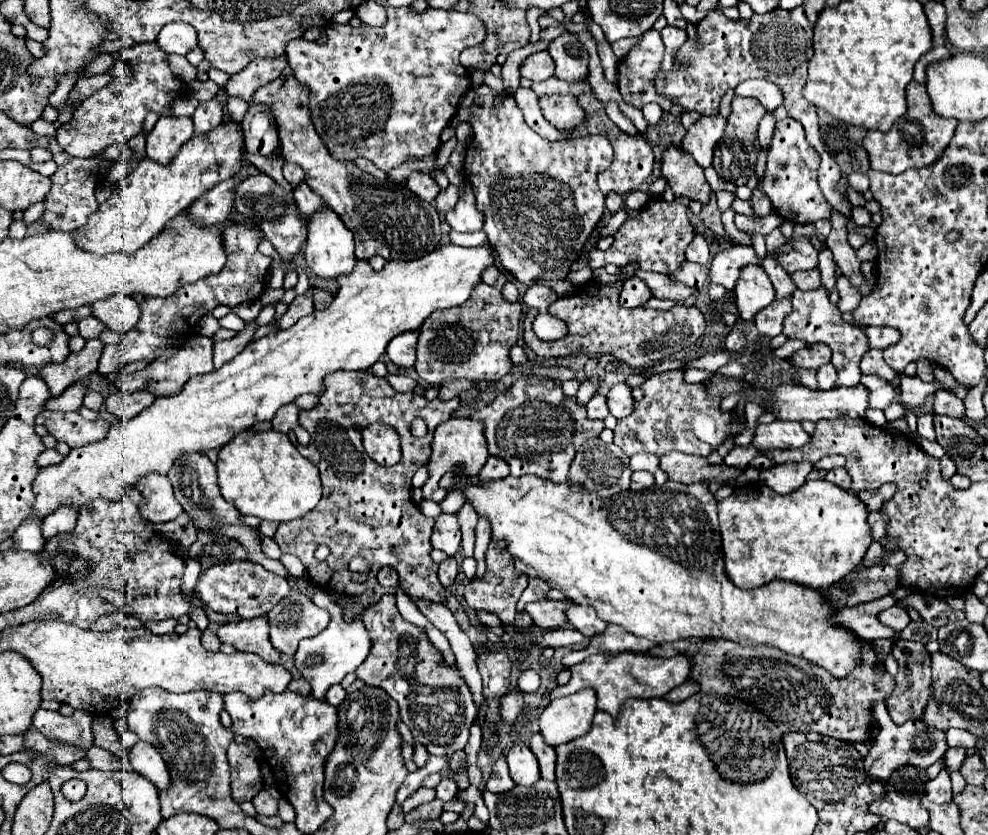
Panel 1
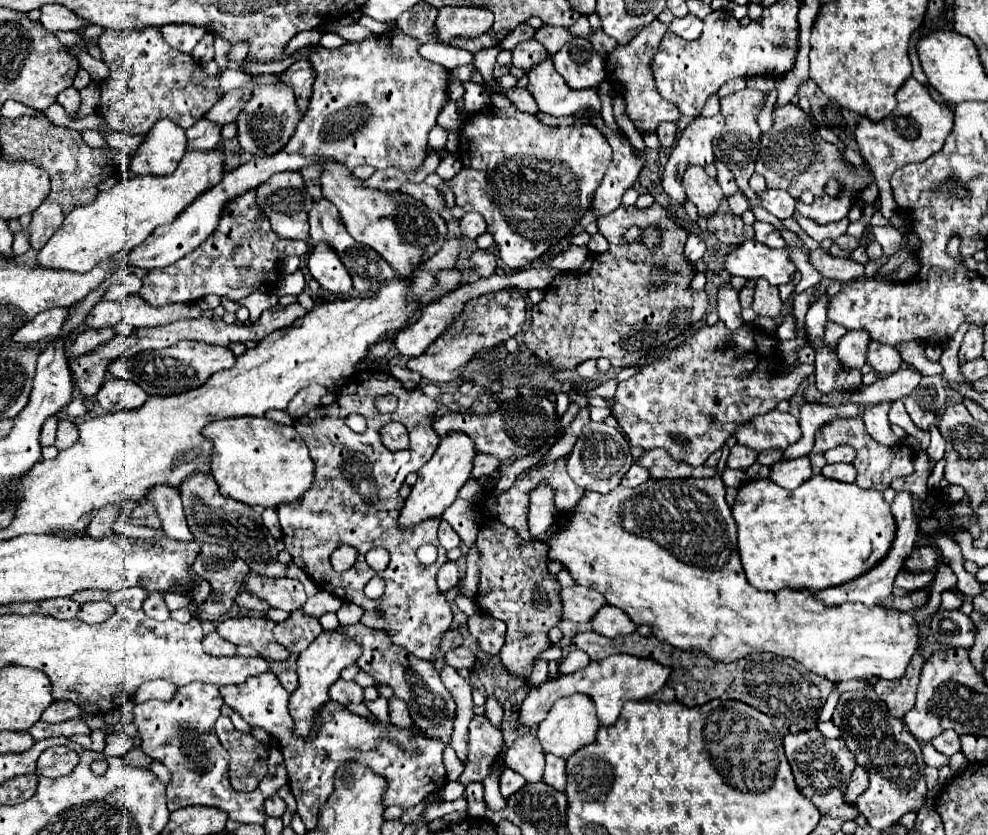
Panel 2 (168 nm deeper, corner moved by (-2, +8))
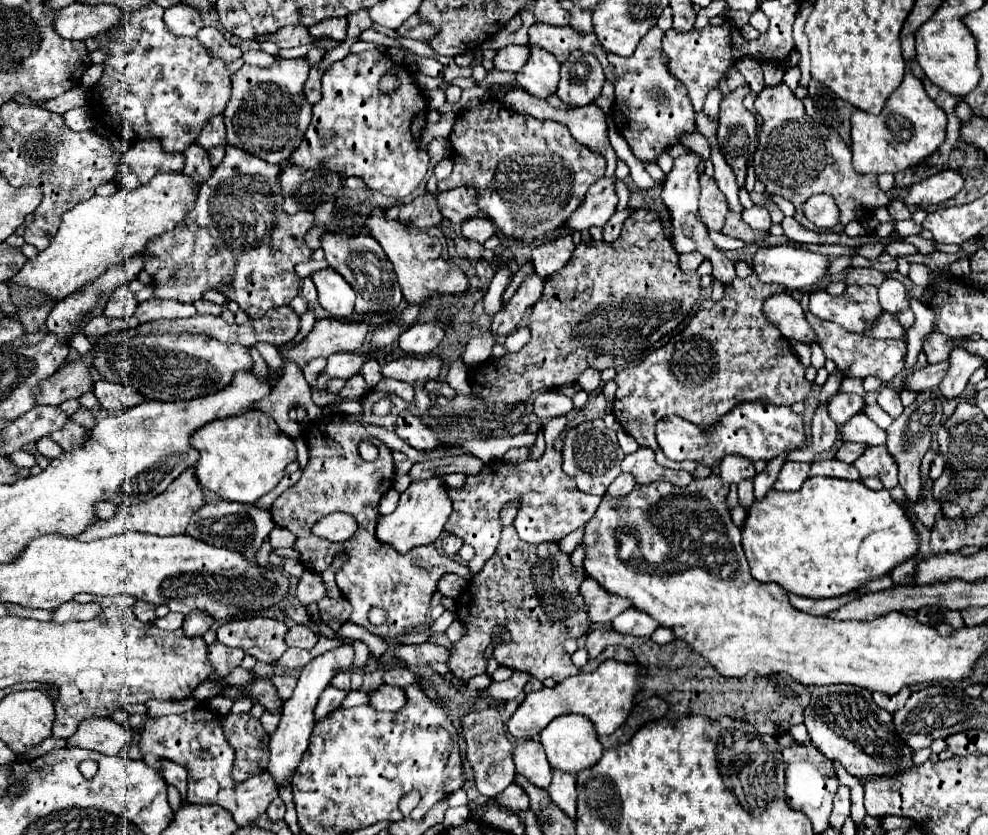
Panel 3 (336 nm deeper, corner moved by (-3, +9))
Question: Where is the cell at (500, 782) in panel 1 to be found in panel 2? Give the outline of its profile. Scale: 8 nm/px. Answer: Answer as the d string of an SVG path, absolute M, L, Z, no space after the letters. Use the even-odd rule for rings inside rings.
M504 769L502 771L502 775L500 775L500 793L502 793L504 799L508 799L514 791L522 789L524 785L526 785L526 781L524 781L522 775L514 773L512 769Z

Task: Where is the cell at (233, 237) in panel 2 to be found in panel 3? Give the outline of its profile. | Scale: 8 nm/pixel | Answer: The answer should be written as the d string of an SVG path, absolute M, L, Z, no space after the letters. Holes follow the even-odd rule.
M227 146L223 162L213 170L213 176L201 184L197 202L187 218L175 226L171 234L163 234L163 238L147 246L149 254L155 254L155 262L145 266L153 278L153 296L195 302L203 298L207 290L215 290L235 300L251 318L261 318L273 306L289 304L299 294L295 264L307 262L313 252L303 242L305 232L313 226L313 214L303 212L289 216L283 212L279 202L279 174L279 166L271 166L241 148ZM225 278L231 278L231 284L225 284Z

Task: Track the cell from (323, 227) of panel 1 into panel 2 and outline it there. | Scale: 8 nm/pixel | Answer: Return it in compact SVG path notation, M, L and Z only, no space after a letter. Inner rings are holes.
M320 243L318 247L314 247L308 261L308 271L312 279L318 281L318 285L336 299L344 299L352 289L350 275L342 267L342 261L338 259L338 255L334 255L334 251L326 243Z

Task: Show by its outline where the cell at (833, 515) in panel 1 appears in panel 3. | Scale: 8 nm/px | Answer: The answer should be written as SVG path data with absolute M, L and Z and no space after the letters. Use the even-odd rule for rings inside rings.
M827 476L809 478L797 492L769 490L763 500L753 500L741 528L741 544L753 578L775 582L787 592L807 598L833 598L857 590L897 564L917 554L919 536L905 510L889 496L889 490L869 490L861 480L839 480Z

